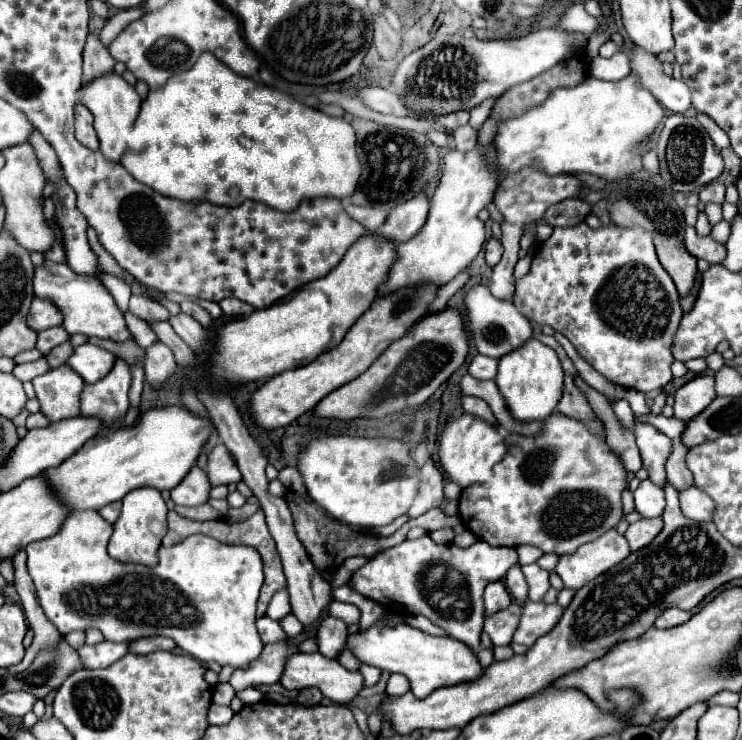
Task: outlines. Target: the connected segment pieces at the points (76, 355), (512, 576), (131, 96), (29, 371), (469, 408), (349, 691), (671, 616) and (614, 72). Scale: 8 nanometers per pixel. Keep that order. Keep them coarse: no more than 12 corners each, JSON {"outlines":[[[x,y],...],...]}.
{"outlines":[[[84,343],[66,361],[86,383],[114,367],[116,355]],[[520,565],[504,577],[508,591],[520,603],[526,601],[526,579]],[[116,73],[80,89],[100,153],[120,163],[140,103]],[[46,359],[16,365],[12,373],[22,383],[46,373]],[[462,395],[462,409],[466,413],[496,423],[484,399]],[[322,653],[294,655],[284,689],[318,687],[348,705],[364,689],[360,671],[348,671]],[[668,609],[656,619],[658,629],[686,623],[690,611]],[[630,57],[594,59],[590,75],[606,81],[630,75]]]}

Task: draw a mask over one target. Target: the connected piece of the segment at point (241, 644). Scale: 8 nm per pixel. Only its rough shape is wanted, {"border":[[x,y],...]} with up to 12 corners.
{"border":[[74,511],[26,547],[62,635],[166,635],[246,669],[262,559],[203,534],[118,563]]}

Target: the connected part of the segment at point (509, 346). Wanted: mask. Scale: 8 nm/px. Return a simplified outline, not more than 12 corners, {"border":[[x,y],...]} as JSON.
{"border":[[488,285],[464,295],[478,353],[500,359],[532,337],[530,321]]}

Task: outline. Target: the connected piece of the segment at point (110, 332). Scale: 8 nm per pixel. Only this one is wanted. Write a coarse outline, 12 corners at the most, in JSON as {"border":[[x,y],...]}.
{"border":[[64,263],[36,267],[34,291],[70,335],[134,339],[112,293]]}

